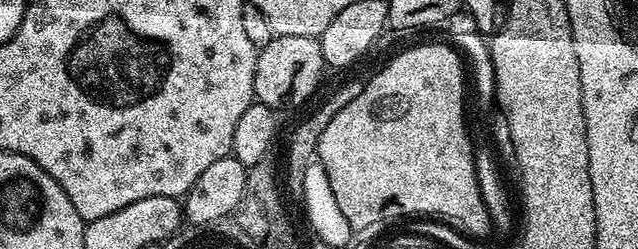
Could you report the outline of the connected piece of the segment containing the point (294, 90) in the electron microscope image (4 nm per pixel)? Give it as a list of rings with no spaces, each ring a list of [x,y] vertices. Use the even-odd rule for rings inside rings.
[[[274,35],[257,54],[253,96],[260,104],[278,111],[293,109],[296,105],[303,104],[316,91],[317,84],[321,81],[321,72],[326,72],[326,69],[318,38]]]

